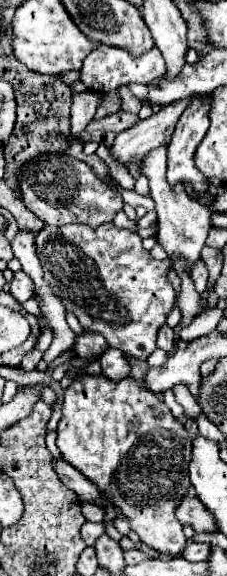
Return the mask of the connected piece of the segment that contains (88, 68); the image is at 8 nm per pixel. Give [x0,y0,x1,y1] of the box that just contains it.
[80,45,166,93]

